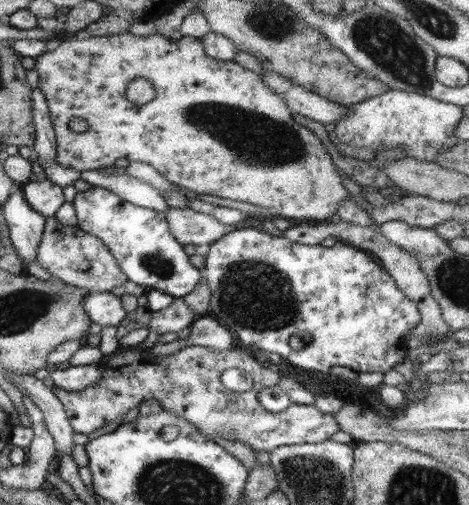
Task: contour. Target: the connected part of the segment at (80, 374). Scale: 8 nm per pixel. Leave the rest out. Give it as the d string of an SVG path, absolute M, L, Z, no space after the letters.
M98 364L70 366L67 369L56 369L50 372L54 384L65 391L79 391L101 379L101 368Z

